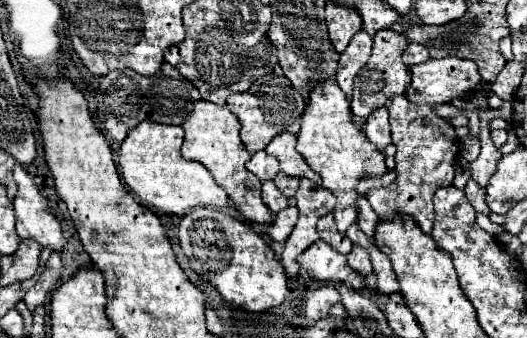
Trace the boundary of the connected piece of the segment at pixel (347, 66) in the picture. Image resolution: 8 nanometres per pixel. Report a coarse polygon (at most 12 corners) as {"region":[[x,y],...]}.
{"region":[[369,34],[353,36],[339,58],[337,82],[351,102],[353,78],[371,54]]}

